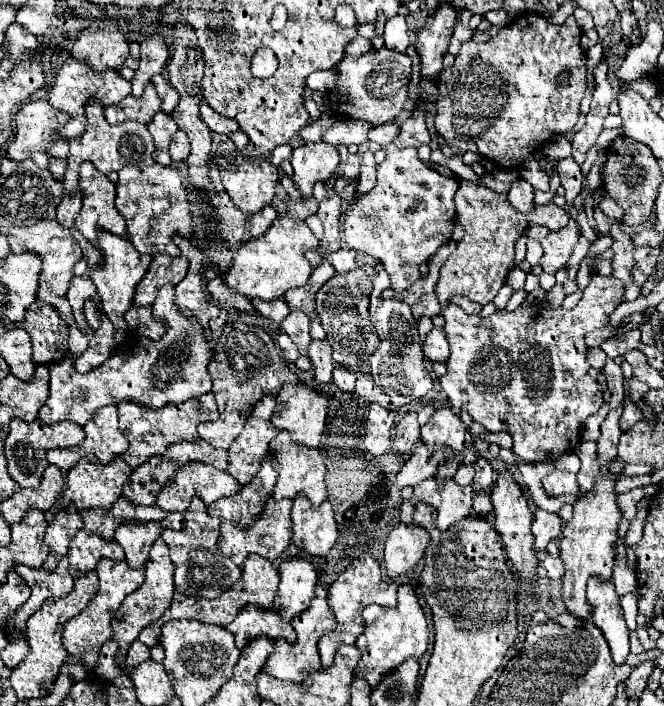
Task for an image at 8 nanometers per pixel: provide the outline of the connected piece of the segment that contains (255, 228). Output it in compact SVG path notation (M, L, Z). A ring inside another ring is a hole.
M264 206L260 212L256 212L256 214L252 216L252 220L250 220L252 238L262 236L262 234L270 228L270 224L272 224L274 218L276 218L276 210L274 210L272 206Z

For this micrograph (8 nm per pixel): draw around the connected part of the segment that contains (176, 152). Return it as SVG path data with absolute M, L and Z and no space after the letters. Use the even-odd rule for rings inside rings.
M178 130L172 138L172 144L170 144L170 156L174 162L182 162L190 156L190 144L188 144L188 136L184 136L182 130Z

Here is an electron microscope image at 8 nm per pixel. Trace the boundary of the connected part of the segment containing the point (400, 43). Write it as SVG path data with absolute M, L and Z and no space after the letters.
M394 16L386 22L384 28L384 42L390 50L396 52L406 52L410 46L410 36L408 36L408 24L402 16Z

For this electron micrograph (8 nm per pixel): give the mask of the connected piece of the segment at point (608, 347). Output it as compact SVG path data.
M636 328L628 334L620 334L620 336L606 340L600 348L606 352L608 358L616 358L616 356L624 356L628 350L638 348L638 346L640 346L640 330Z

